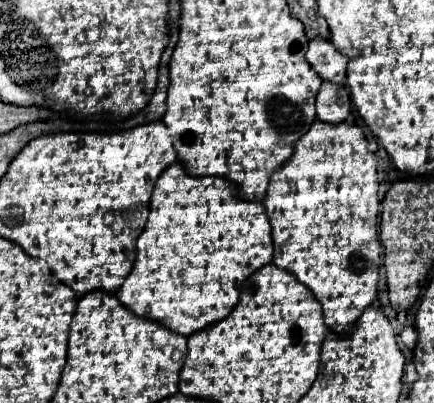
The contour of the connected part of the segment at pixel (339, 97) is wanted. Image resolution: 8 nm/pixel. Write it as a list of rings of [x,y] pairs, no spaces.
[[[323,82],[317,94],[317,118],[329,124],[337,124],[347,118],[351,110],[351,98],[345,88],[337,88],[337,84]]]

